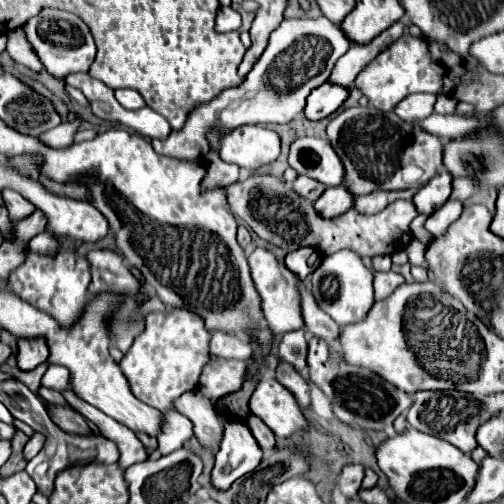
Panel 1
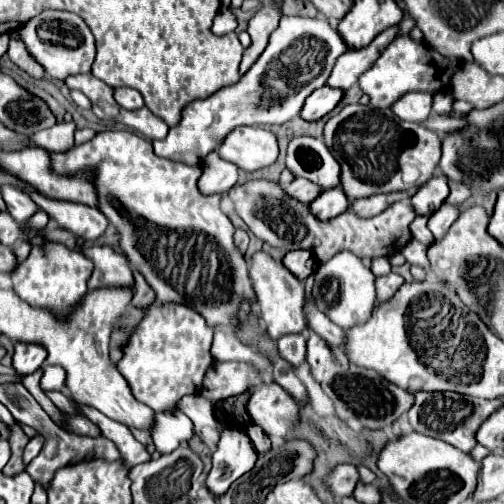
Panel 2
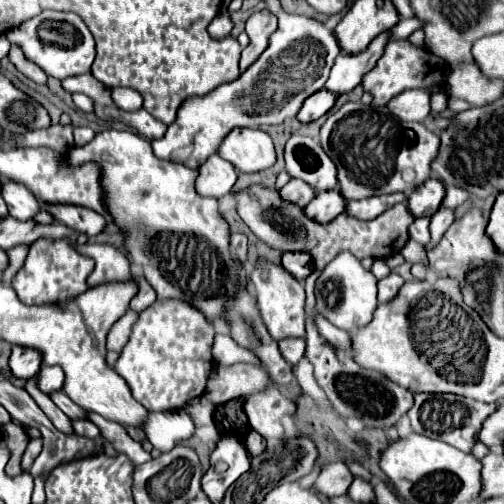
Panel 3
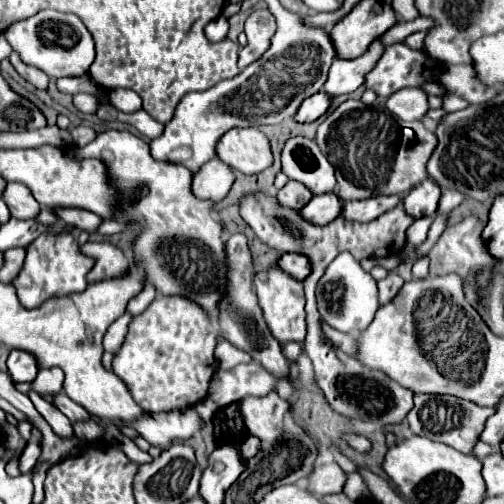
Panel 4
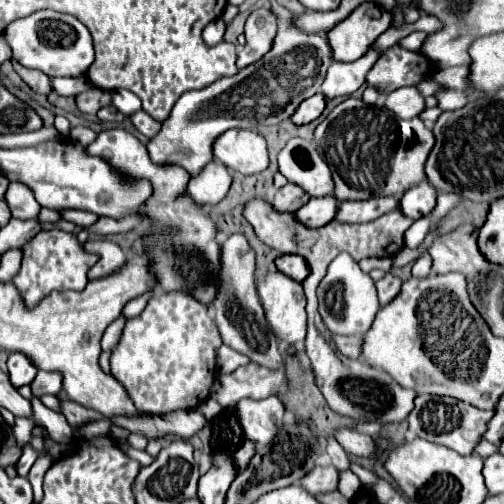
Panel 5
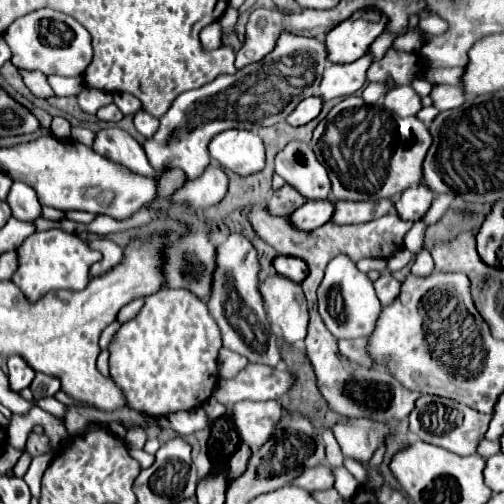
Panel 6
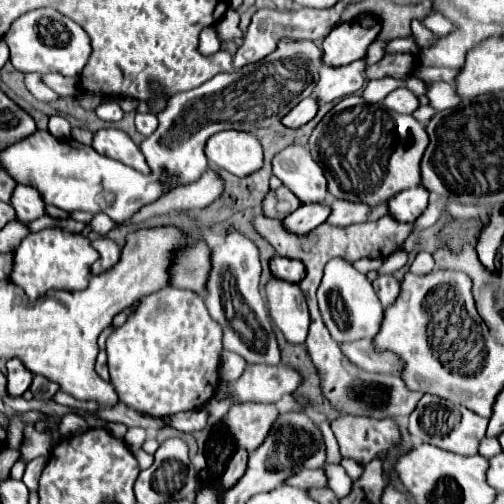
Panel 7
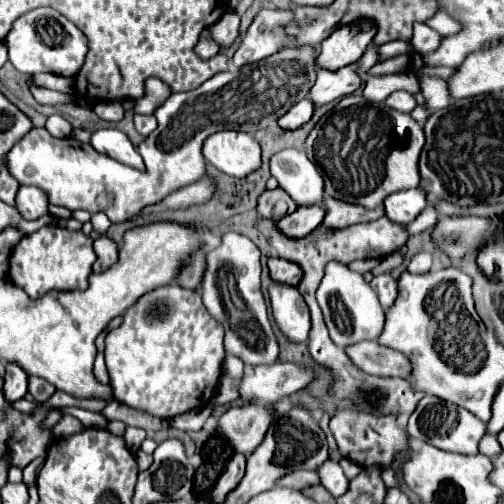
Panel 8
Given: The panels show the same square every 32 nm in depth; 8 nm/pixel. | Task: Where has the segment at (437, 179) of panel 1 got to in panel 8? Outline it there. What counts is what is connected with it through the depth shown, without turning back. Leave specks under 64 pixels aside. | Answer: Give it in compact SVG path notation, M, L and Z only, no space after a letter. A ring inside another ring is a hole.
M422 188L402 190L384 200L386 216L398 224L410 224L424 208L426 208L426 192Z

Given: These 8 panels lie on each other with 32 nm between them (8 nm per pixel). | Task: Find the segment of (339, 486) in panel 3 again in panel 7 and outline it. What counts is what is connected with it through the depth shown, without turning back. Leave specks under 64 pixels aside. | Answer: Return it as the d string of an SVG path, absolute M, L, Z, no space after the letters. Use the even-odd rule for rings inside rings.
M316 468L316 470L298 472L296 476L288 478L286 484L296 486L296 488L304 488L304 490L310 490L310 488L326 488L328 486L328 478L324 474L324 468Z

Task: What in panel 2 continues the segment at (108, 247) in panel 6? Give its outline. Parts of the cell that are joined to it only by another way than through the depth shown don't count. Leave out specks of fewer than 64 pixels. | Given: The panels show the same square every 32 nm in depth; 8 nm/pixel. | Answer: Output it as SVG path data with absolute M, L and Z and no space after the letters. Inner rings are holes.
M92 246L84 250L84 256L94 262L88 282L90 292L98 288L134 288L134 276L124 254L108 246Z

